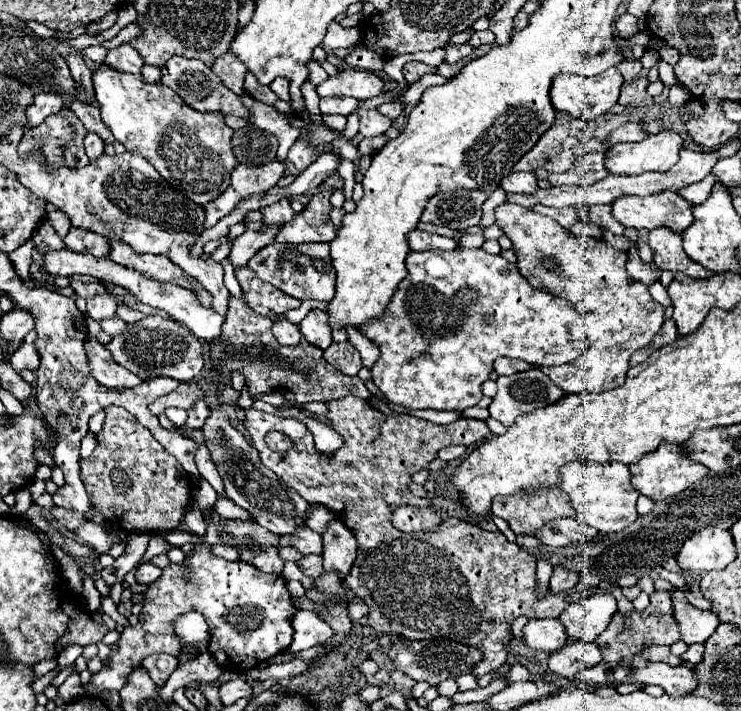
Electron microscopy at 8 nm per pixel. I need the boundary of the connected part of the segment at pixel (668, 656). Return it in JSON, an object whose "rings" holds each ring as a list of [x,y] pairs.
{"rings":[[[655,644],[653,648],[645,648],[645,650],[643,650],[643,656],[645,656],[647,660],[651,660],[651,662],[667,662],[669,666],[679,666],[679,664],[683,664],[683,660],[681,660],[679,656],[675,656],[669,646],[659,646],[659,644]]]}

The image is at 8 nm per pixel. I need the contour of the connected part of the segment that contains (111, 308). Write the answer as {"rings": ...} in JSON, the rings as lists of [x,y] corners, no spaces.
{"rings":[[[93,296],[93,298],[87,298],[87,314],[95,322],[103,322],[107,318],[117,316],[117,304],[113,296]]]}

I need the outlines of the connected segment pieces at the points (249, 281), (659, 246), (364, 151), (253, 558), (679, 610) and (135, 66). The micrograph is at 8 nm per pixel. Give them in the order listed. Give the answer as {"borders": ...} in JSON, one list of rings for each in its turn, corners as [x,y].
{"borders":[[[[239,268],[237,280],[243,288],[247,306],[251,306],[251,310],[255,310],[261,316],[275,318],[291,308],[299,308],[299,304],[301,304],[297,298],[291,298],[285,292],[277,290],[275,286],[265,284],[259,278],[255,278],[251,274],[251,268]]],[[[655,228],[649,232],[649,246],[653,250],[653,262],[659,270],[685,272],[691,278],[707,278],[709,272],[691,260],[683,250],[683,240],[679,232],[671,232],[671,228]]],[[[385,135],[377,136],[377,138],[365,138],[365,140],[359,144],[359,152],[361,155],[373,156],[379,152],[387,142],[389,142],[389,138]]],[[[227,520],[223,526],[223,534],[231,542],[231,546],[239,548],[243,562],[253,564],[261,572],[269,574],[283,572],[285,560],[279,558],[277,554],[279,536],[267,532],[257,522]]],[[[675,556],[669,558],[663,564],[665,570],[673,570],[677,574],[681,574],[685,578],[685,588],[673,588],[671,590],[671,602],[673,602],[673,614],[675,620],[679,624],[679,632],[685,644],[693,644],[693,642],[705,642],[707,636],[711,636],[715,632],[715,628],[719,626],[719,618],[715,616],[715,612],[703,612],[695,606],[689,604],[689,600],[685,598],[685,592],[691,592],[695,578],[689,572],[683,572],[679,568],[679,564],[675,564]]],[[[121,44],[113,50],[109,50],[109,54],[105,58],[105,64],[111,64],[111,68],[115,68],[119,72],[139,74],[141,68],[143,68],[143,58],[129,44]]]]}

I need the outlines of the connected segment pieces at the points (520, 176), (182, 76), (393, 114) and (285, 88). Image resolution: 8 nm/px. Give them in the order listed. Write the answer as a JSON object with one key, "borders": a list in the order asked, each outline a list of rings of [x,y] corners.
{"borders":[[[[511,172],[501,180],[501,188],[505,192],[517,194],[531,194],[537,190],[537,178],[533,172]]],[[[173,56],[171,60],[167,60],[167,64],[163,66],[163,80],[161,80],[165,86],[173,88],[187,106],[199,110],[199,112],[209,112],[209,110],[219,110],[219,112],[225,112],[225,114],[235,114],[239,118],[247,118],[249,112],[247,108],[241,104],[239,96],[233,94],[229,88],[225,88],[219,80],[219,76],[209,68],[205,66],[203,62],[197,62],[197,60],[187,60],[187,58],[181,58],[181,56]]],[[[389,102],[389,104],[381,104],[377,110],[385,116],[389,116],[391,120],[395,120],[403,112],[403,104],[401,102]]],[[[279,76],[269,86],[281,100],[289,100],[289,80],[283,80],[283,76]]]]}

